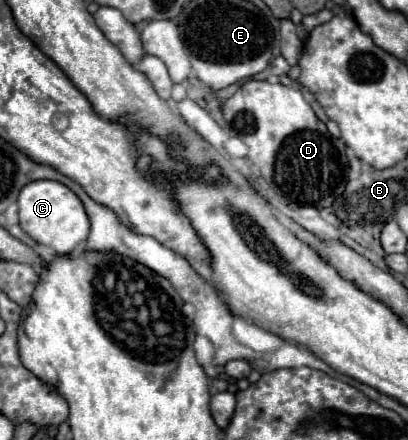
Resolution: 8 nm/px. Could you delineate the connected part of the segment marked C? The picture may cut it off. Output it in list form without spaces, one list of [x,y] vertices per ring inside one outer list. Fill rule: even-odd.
[[[35,180],[23,186],[19,194],[19,224],[35,240],[51,246],[59,254],[69,254],[89,234],[89,218],[83,202],[73,190],[55,180]]]

